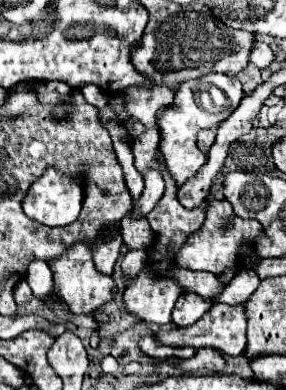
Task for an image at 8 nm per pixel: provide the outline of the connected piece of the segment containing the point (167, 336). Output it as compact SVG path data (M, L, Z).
M213 303L213 307L193 325L189 327L177 327L171 331L159 331L155 335L155 339L161 345L169 345L169 347L213 347L223 351L225 355L241 355L245 349L245 331L247 331L247 315L245 315L245 305L237 303L237 305L227 305L227 303Z

